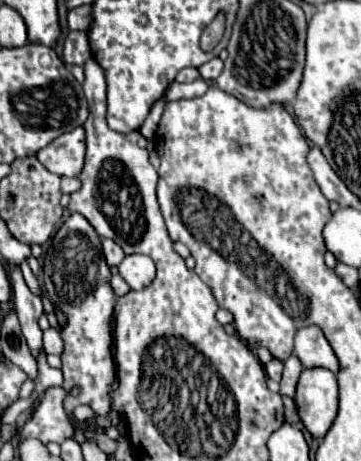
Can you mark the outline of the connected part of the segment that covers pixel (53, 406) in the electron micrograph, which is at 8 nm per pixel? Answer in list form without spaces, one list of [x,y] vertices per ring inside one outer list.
[[[62,387],[46,391],[46,407],[40,405],[40,413],[30,419],[30,429],[22,429],[22,437],[36,437],[42,443],[62,443],[74,435],[74,427],[68,421],[68,415],[62,407],[66,391]]]

